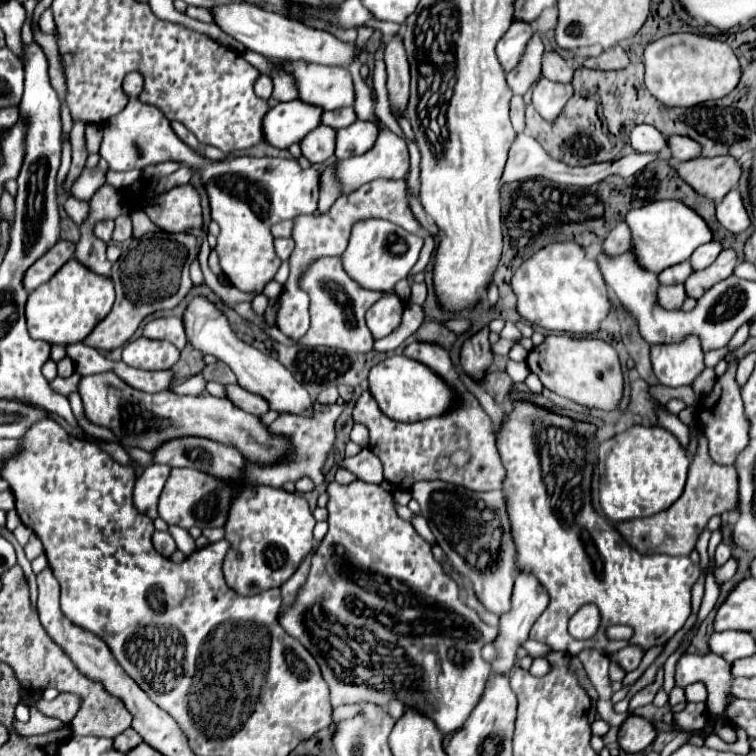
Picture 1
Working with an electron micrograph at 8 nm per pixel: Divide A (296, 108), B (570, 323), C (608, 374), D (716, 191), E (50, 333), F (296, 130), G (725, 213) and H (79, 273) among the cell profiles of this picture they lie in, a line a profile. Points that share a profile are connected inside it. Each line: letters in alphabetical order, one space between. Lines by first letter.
A F
B
C
D
E H
G

